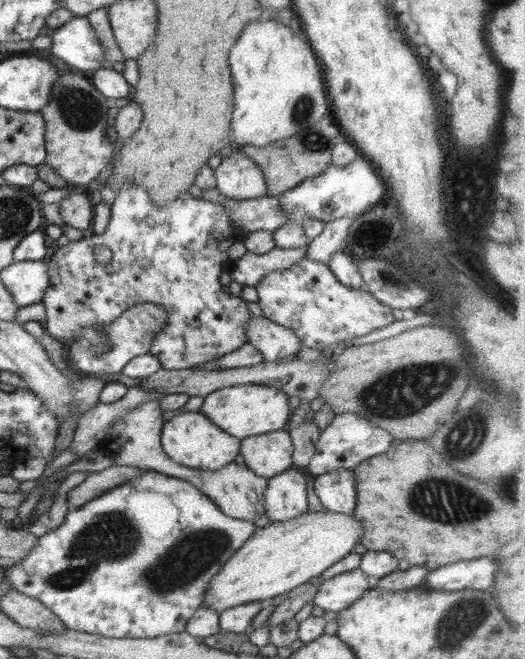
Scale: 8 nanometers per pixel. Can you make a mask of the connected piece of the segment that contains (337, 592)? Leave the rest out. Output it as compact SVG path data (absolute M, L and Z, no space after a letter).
M356 568L324 580L313 596L313 603L325 612L339 613L362 597L373 583L363 570Z

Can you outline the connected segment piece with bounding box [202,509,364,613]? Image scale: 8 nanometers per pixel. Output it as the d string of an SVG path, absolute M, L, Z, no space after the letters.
M312 509L290 520L269 522L265 527L257 528L208 582L202 607L208 605L221 613L233 606L268 601L284 595L352 553L362 534L364 527L354 514L340 514L328 509Z

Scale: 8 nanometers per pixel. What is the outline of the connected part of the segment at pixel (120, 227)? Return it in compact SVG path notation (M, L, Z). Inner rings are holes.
M120 185L120 190L115 196L115 201L112 202L111 206L111 217L106 227L106 230L100 235L92 235L90 237L83 237L80 240L72 240L66 243L66 246L60 246L57 252L50 258L48 262L48 274L50 274L50 283L48 288L45 290L44 308L46 309L46 330L50 336L57 338L60 341L67 342L67 340L74 341L76 337L82 335L84 327L100 327L100 325L106 325L114 319L120 317L126 309L140 303L150 302L162 306L166 310L166 319L164 319L164 325L162 329L154 335L152 339L152 346L150 347L150 353L156 356L160 361L161 367L168 370L182 370L194 368L197 364L202 362L210 362L210 360L218 360L218 357L232 352L240 348L244 343L248 342L246 338L246 324L252 319L252 314L246 306L247 301L232 294L224 292L223 284L220 283L220 274L222 271L227 269L227 266L231 263L228 257L228 250L234 242L243 241L248 233L242 232L242 229L230 219L229 210L220 204L219 202L207 201L200 198L195 198L188 192L180 194L180 196L174 201L169 202L165 206L155 206L150 200L150 195L146 189L140 189L138 186ZM96 246L108 246L112 251L112 260L109 264L102 266L97 264L94 259L94 248Z

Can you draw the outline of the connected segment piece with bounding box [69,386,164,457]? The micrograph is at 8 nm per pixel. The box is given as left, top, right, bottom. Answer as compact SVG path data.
M140 386L130 387L126 394L113 403L96 402L90 412L85 412L75 428L73 442L70 450L78 457L84 456L87 452L97 450L97 444L107 436L108 429L112 422L117 420L126 411L141 406L150 399L159 399L164 394L144 390Z

